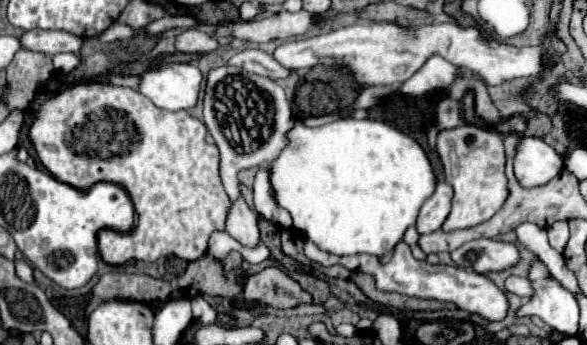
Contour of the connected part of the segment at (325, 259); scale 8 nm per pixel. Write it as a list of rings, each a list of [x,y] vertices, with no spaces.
[[[308,238],[304,240],[304,254],[306,258],[310,258],[312,262],[318,262],[322,266],[332,266],[332,264],[342,264],[344,268],[352,270],[352,272],[362,272],[362,274],[370,274],[376,280],[376,288],[378,290],[386,290],[386,292],[398,292],[398,294],[406,294],[406,296],[416,296],[416,298],[432,298],[432,300],[442,300],[442,302],[454,302],[460,310],[466,310],[470,314],[478,314],[490,322],[498,322],[504,320],[508,314],[508,298],[506,294],[484,274],[476,274],[464,268],[456,268],[456,266],[442,266],[442,264],[428,264],[428,262],[420,262],[412,256],[410,246],[406,242],[398,242],[394,248],[394,254],[388,262],[380,262],[376,256],[370,254],[354,254],[354,256],[336,256],[330,252],[320,250],[314,242],[310,242]]]

